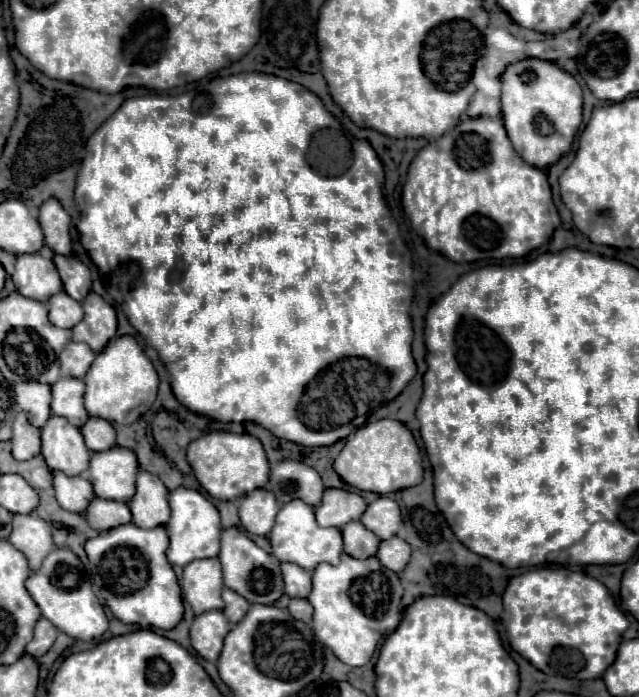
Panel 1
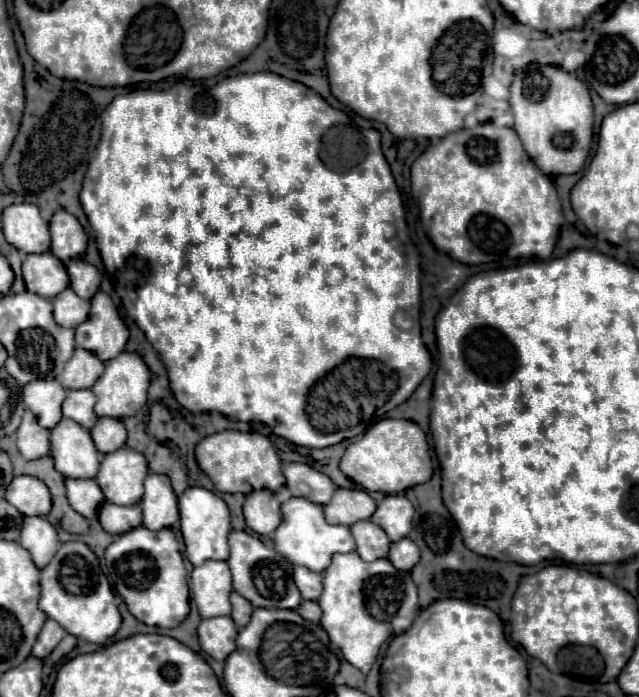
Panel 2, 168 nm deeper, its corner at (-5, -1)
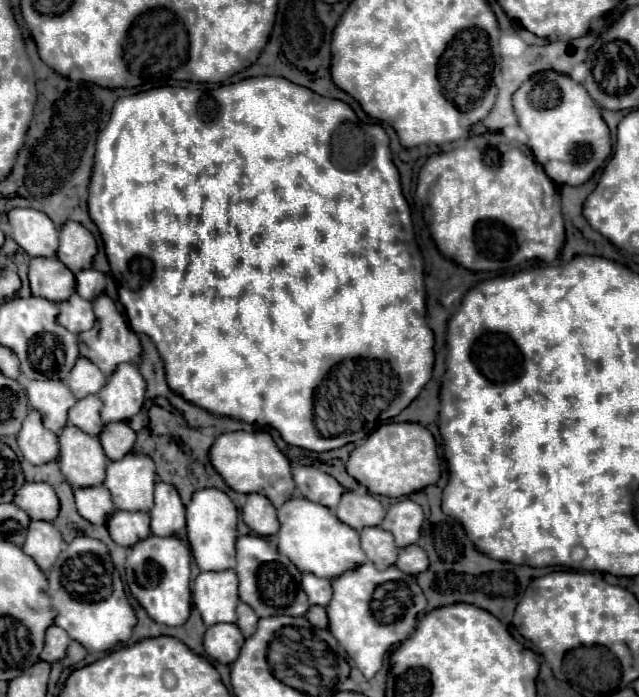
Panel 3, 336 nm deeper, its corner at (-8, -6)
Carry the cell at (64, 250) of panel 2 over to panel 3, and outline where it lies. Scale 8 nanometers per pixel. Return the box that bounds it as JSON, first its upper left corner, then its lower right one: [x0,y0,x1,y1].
[56,220,96,274]

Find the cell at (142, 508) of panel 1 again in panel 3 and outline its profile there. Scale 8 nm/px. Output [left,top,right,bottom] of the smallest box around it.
[150,482,186,536]

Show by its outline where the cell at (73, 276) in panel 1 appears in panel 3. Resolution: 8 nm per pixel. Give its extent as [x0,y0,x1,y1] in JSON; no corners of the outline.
[76,268,106,300]

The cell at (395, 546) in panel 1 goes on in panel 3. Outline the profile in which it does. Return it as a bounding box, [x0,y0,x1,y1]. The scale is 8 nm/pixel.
[396,544,428,576]

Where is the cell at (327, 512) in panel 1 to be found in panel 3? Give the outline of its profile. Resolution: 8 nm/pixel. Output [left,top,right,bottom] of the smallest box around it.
[334,492,384,530]

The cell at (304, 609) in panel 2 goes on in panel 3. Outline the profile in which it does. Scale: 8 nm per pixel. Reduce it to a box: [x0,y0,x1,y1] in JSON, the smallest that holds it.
[306,606,328,628]

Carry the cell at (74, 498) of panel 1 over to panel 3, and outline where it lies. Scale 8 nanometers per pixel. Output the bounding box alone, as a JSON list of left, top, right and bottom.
[74,486,116,524]

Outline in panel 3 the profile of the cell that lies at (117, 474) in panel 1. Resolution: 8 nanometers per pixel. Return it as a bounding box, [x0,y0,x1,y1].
[104,454,156,512]

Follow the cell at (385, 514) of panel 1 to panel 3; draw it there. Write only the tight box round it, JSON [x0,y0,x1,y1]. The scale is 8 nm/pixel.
[380,500,424,546]

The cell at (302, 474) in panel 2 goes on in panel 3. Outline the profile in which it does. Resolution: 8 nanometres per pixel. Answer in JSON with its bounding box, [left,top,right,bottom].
[292,466,344,510]

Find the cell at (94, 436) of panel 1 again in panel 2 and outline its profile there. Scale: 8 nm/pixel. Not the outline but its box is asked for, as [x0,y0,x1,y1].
[91,417,127,453]

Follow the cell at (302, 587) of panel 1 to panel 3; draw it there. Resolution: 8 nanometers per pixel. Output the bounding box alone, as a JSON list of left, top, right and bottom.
[302,574,332,606]

